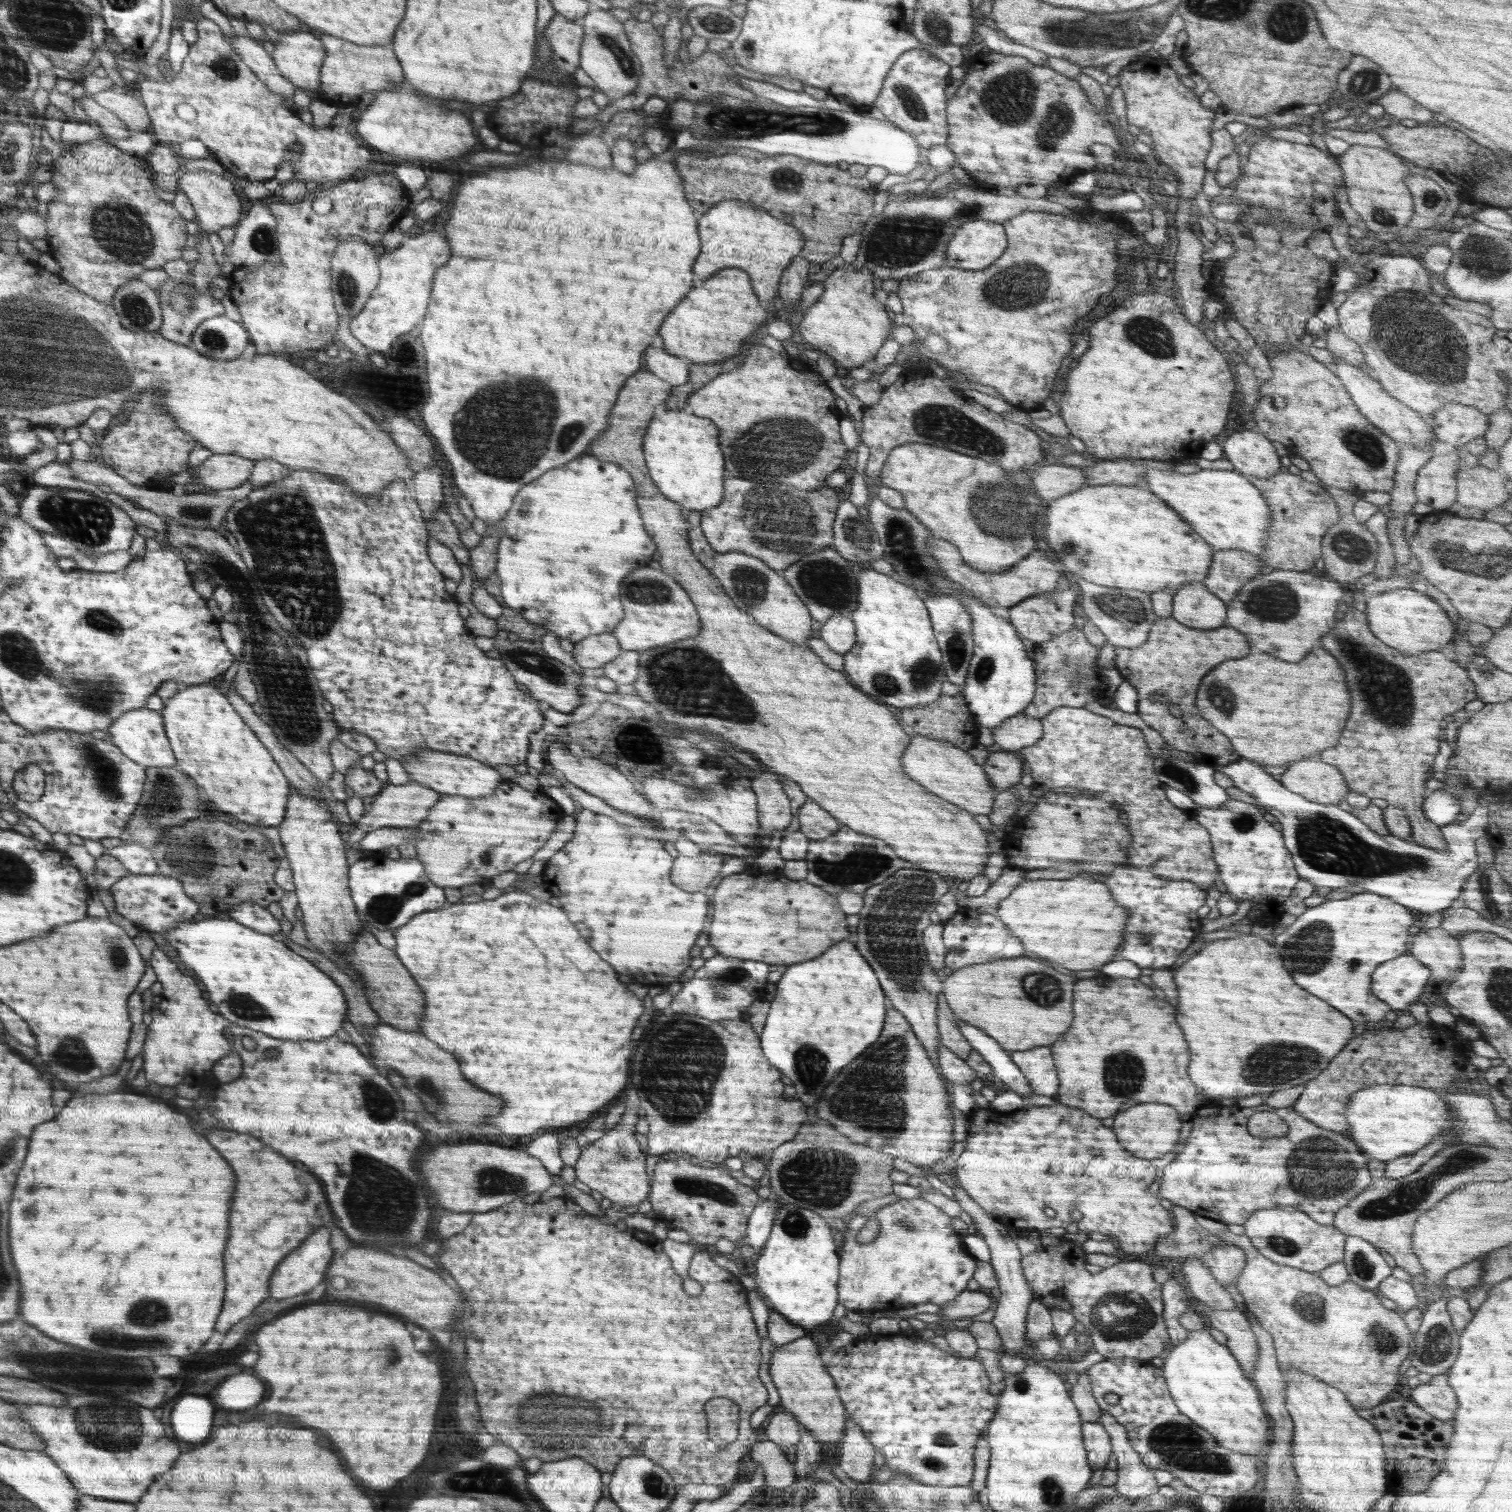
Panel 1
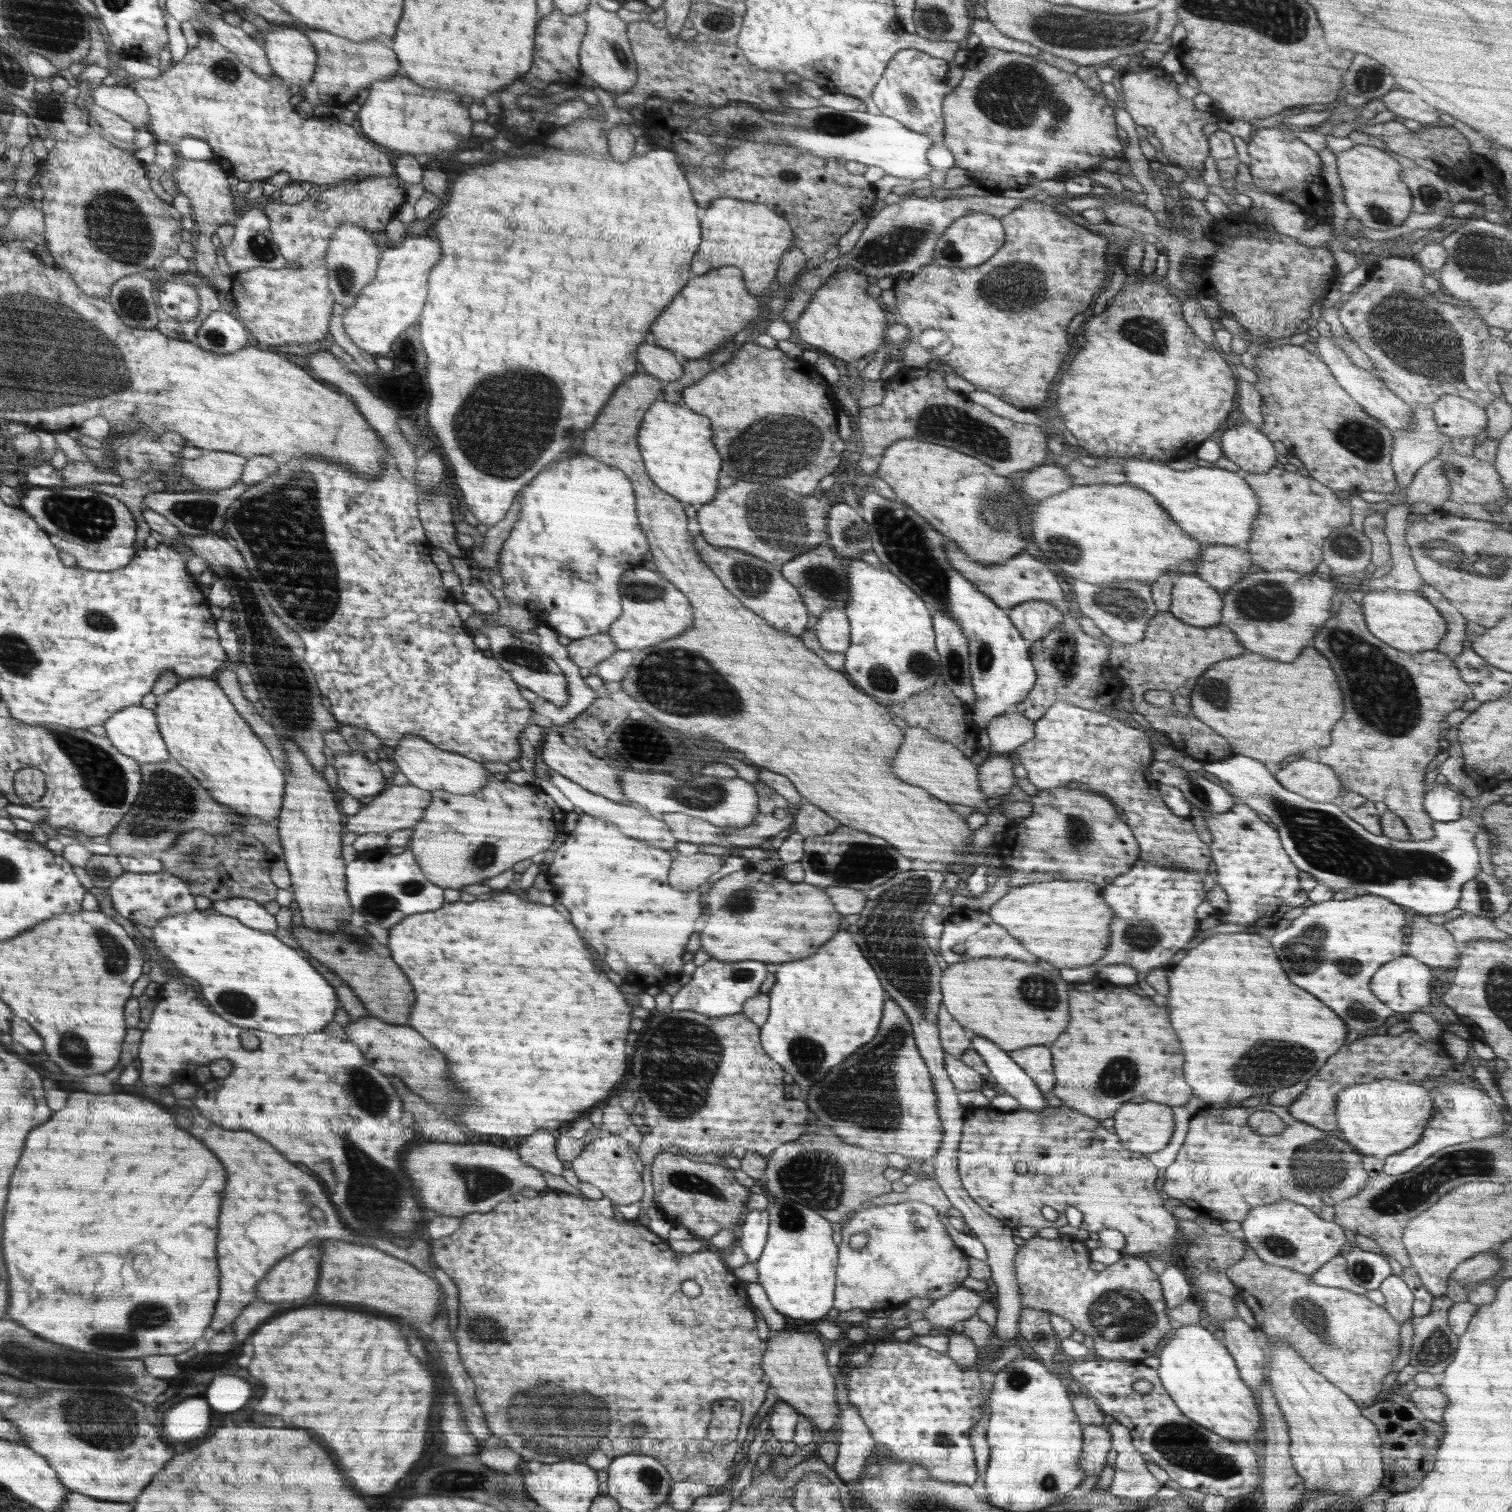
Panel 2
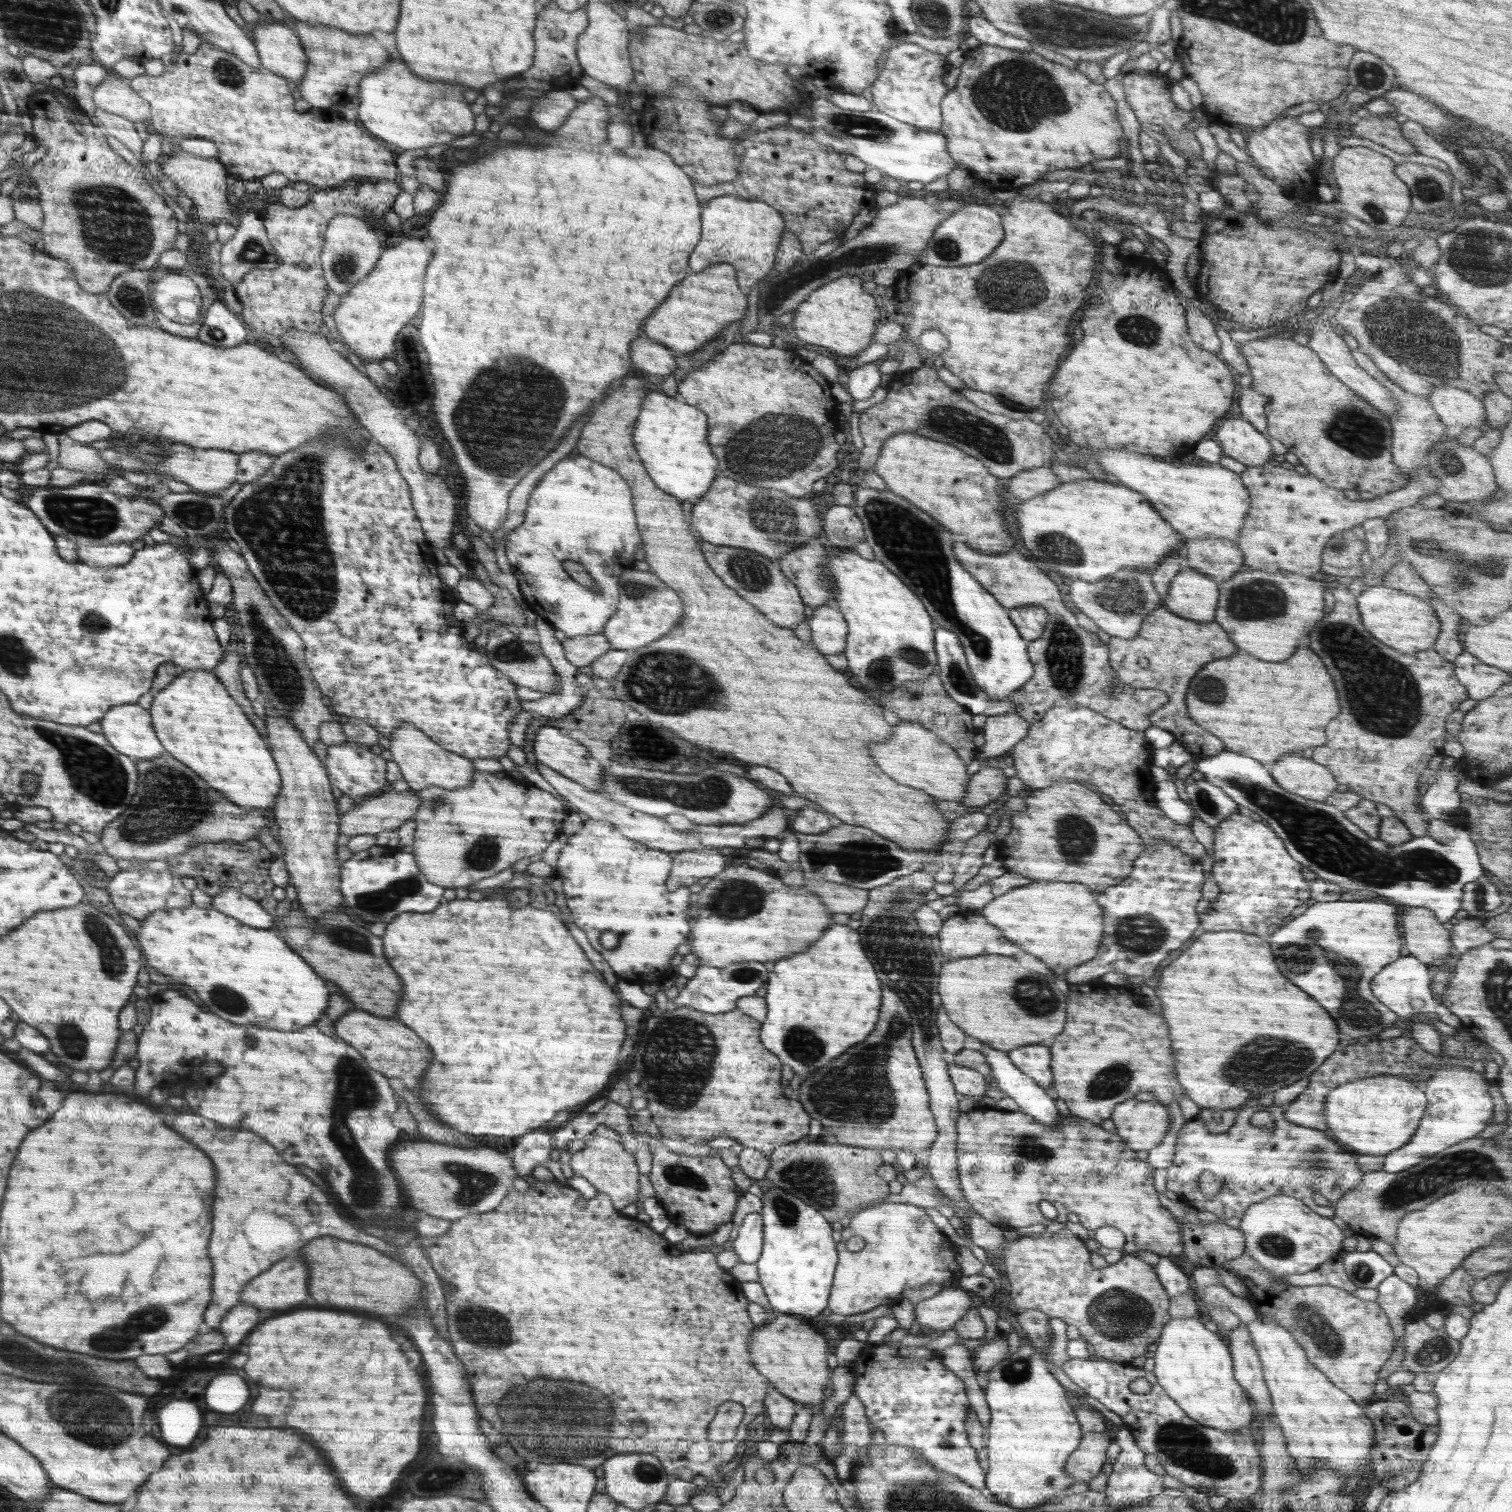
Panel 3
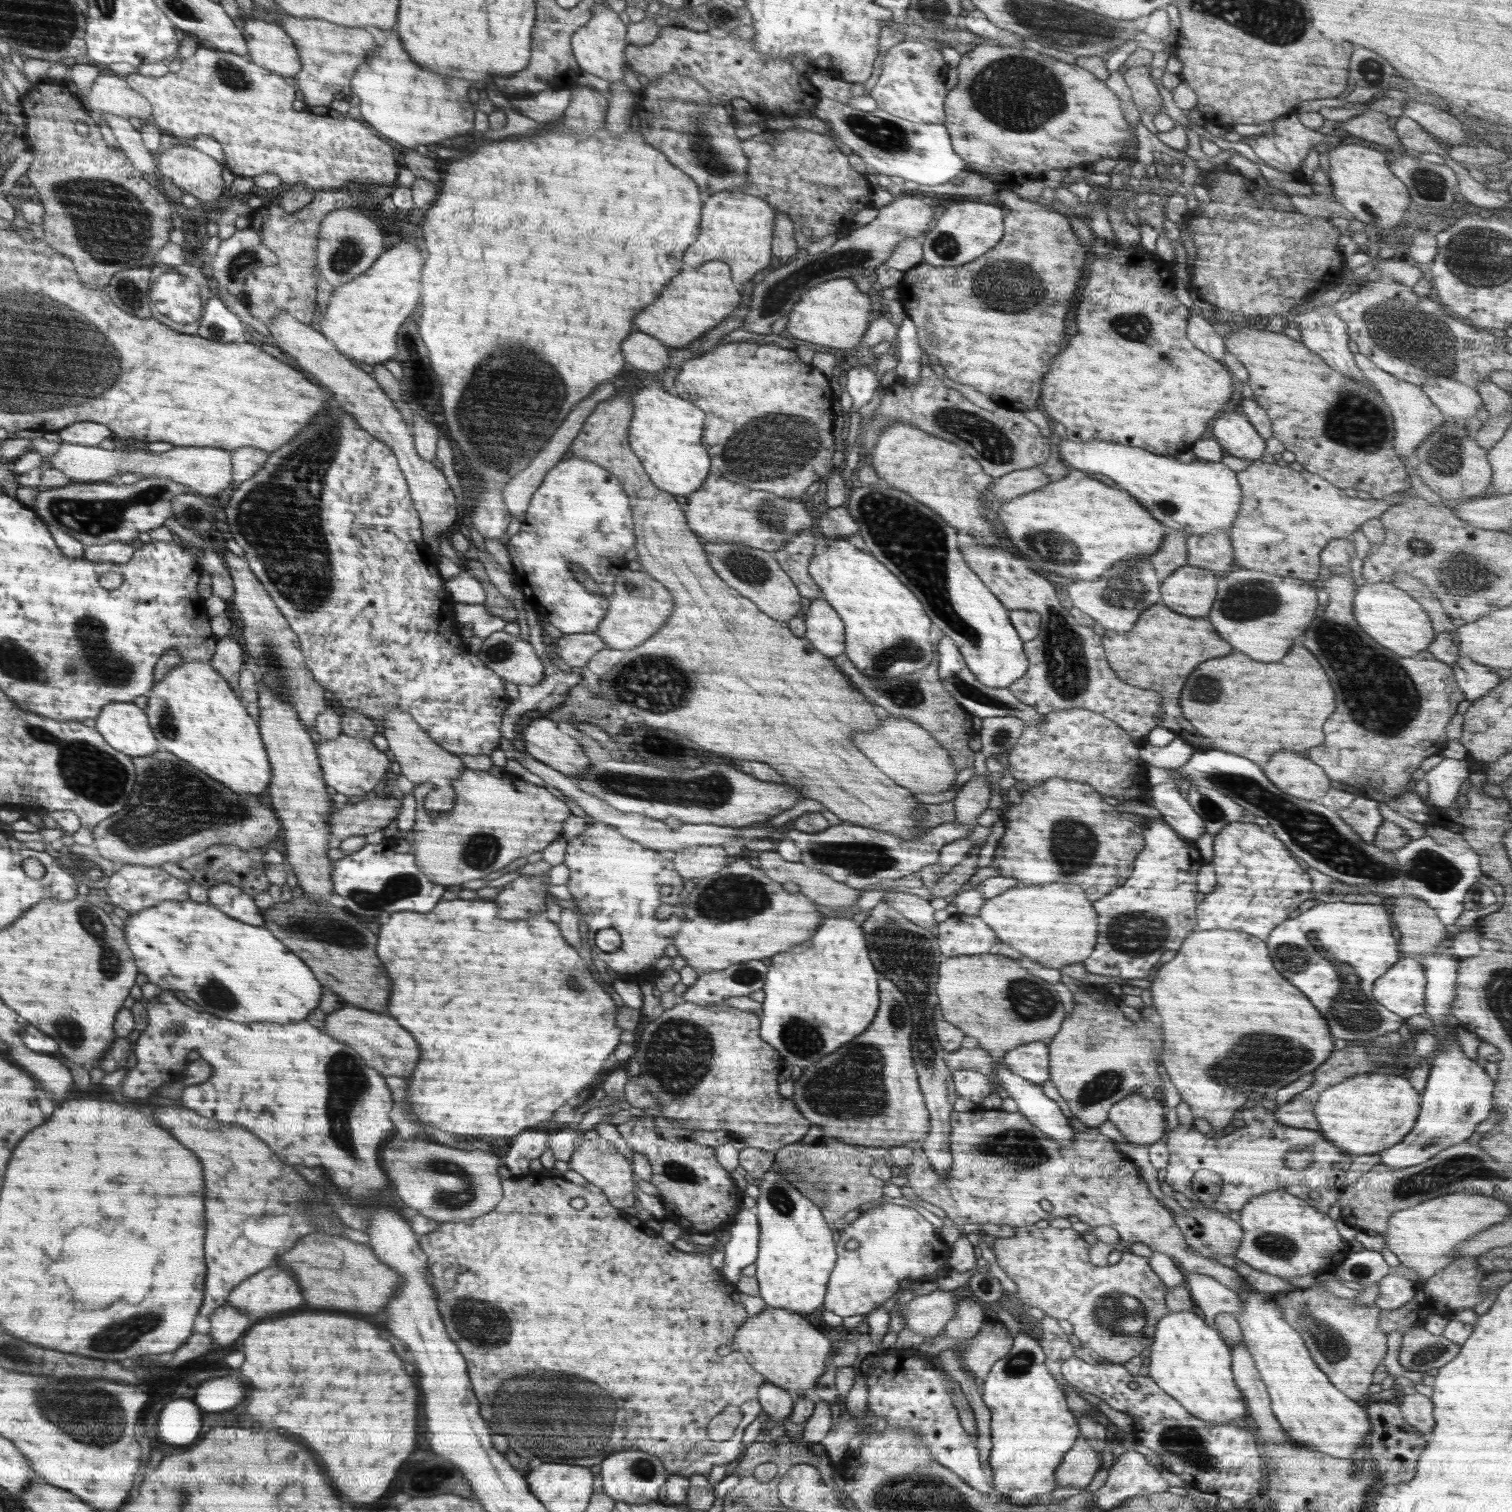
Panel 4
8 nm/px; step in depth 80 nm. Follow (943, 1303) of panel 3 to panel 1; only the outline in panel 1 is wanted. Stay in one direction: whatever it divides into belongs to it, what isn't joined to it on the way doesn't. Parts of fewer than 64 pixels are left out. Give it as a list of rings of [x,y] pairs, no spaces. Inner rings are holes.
[[[964,1291],[954,1300],[940,1304],[938,1316],[944,1321],[972,1318],[986,1312],[992,1306],[992,1300],[985,1293],[979,1291]]]

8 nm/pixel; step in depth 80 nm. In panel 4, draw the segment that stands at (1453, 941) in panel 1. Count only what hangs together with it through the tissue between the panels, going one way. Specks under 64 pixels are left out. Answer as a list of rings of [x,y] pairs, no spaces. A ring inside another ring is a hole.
[[[1399,894],[1384,900],[1394,902],[1390,906],[1386,904],[1386,907],[1390,911],[1398,943],[1402,944],[1402,952],[1423,956],[1450,938],[1451,934],[1446,934],[1449,928],[1440,922],[1436,911],[1421,898]]]

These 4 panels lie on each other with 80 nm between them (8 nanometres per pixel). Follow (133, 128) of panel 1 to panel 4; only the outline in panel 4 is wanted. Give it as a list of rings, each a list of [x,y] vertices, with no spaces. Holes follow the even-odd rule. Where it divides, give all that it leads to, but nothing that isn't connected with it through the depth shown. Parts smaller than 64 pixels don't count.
[[[105,70],[95,78],[90,93],[86,95],[89,107],[94,112],[107,112],[129,118],[149,120],[152,114],[151,102],[128,87],[125,77]]]

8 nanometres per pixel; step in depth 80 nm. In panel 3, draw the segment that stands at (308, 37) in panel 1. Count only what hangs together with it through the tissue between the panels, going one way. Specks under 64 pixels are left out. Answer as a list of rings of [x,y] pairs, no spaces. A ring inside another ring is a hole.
[[[254,24],[253,39],[261,65],[298,85],[311,64],[299,35],[284,24]]]

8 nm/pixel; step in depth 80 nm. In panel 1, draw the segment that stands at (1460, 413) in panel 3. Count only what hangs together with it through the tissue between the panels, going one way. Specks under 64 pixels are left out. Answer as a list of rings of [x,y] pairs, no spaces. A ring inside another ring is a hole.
[[[1451,402],[1437,410],[1430,419],[1438,442],[1449,443],[1459,449],[1478,437],[1485,437],[1489,427],[1489,415],[1471,406]]]

